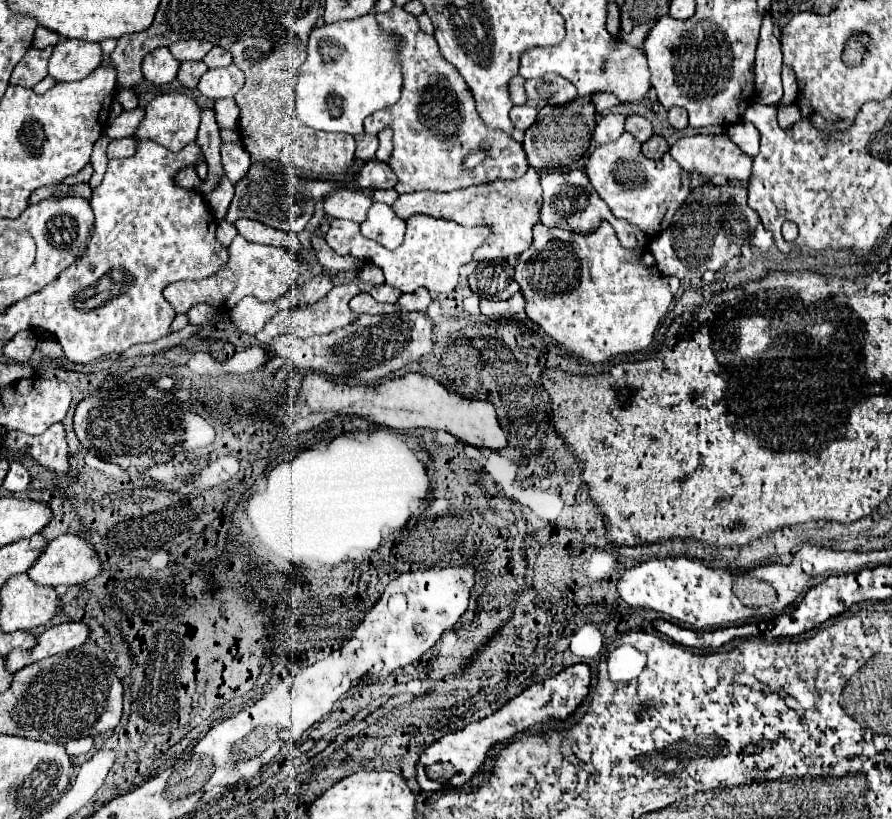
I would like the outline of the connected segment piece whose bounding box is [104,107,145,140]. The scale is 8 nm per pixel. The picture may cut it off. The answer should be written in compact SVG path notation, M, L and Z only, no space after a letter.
M137 107L131 111L124 110L118 118L114 118L114 120L108 122L104 134L108 134L112 140L114 140L114 138L131 137L135 133L144 115L145 110L141 107Z

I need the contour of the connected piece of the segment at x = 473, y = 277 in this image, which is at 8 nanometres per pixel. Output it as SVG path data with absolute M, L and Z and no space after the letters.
M480 262L468 276L468 286L474 294L486 300L508 300L520 288L514 282L514 264L502 262Z

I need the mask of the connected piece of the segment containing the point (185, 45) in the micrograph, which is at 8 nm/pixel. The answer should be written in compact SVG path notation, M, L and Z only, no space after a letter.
M180 40L170 46L170 52L176 60L202 60L210 52L212 44L206 40Z

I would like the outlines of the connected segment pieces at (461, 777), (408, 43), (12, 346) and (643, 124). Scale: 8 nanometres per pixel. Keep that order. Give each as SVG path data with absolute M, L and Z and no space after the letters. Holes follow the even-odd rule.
M588 664L568 666L560 674L526 688L520 696L512 698L508 704L504 704L492 716L488 716L480 722L474 722L474 724L468 724L466 728L460 730L460 736L452 736L452 734L442 736L440 740L436 740L432 744L432 746L436 746L436 752L432 752L428 764L426 764L426 750L420 756L420 762L416 768L420 786L428 788L428 790L448 790L448 788L456 788L456 786L468 782L484 766L484 758L488 756L488 752L494 744L506 742L508 738L512 738L514 734L518 734L530 726L550 722L550 720L570 718L570 714L574 714L578 710L578 706L582 704L582 700L588 696L588 686L590 686L590 666ZM442 764L452 766L452 772L450 772L452 776L442 778ZM432 782L436 784L436 788L430 786ZM438 786L446 786L446 788L438 788Z
M394 6L390 12L376 14L376 20L386 30L396 32L402 42L400 60L404 70L402 96L396 104L374 112L364 120L366 134L378 134L384 128L394 132L394 152L390 166L398 176L394 190L398 194L432 190L432 192L452 192L476 184L486 184L492 180L514 180L528 170L528 162L522 144L512 136L496 130L488 130L476 112L474 96L446 58L442 58L436 40L420 30L416 16L408 14L404 8ZM486 148L488 158L476 170L460 170L460 162L470 152Z
M20 332L16 334L6 346L2 348L2 354L14 362L28 362L36 348L36 336L32 332Z
M626 116L626 132L630 132L638 142L646 142L654 132L652 132L652 124L642 118L642 116Z

